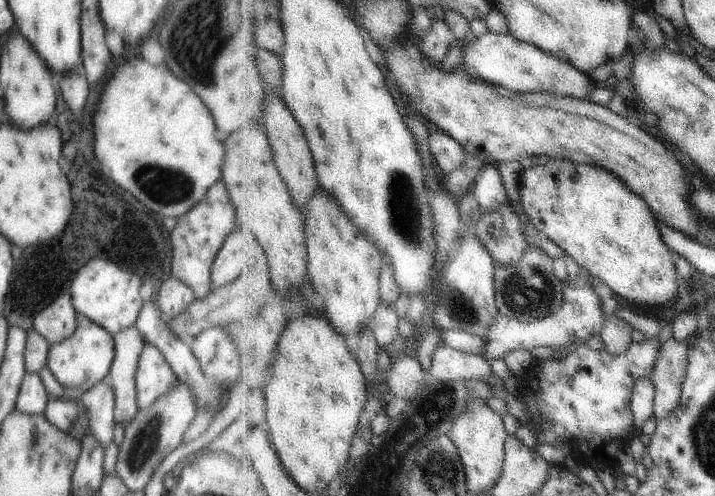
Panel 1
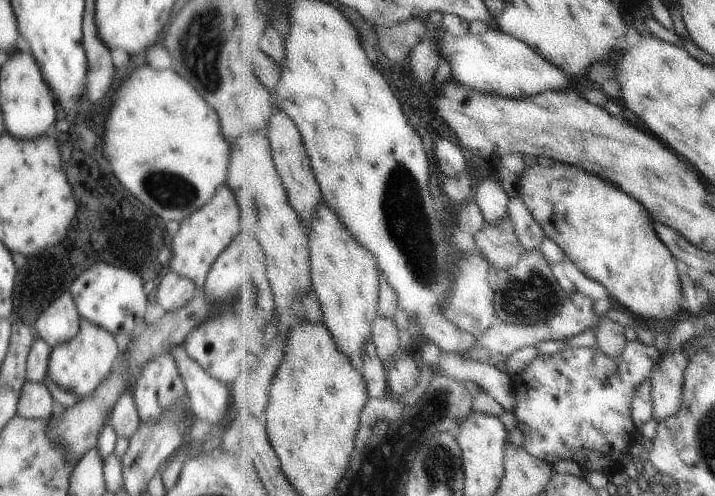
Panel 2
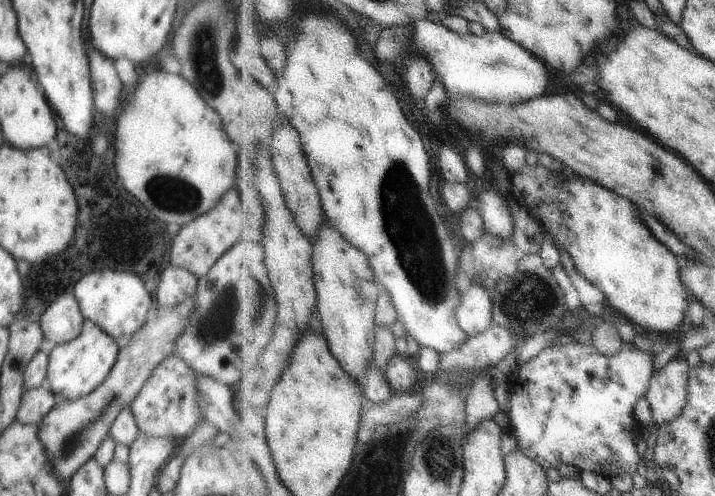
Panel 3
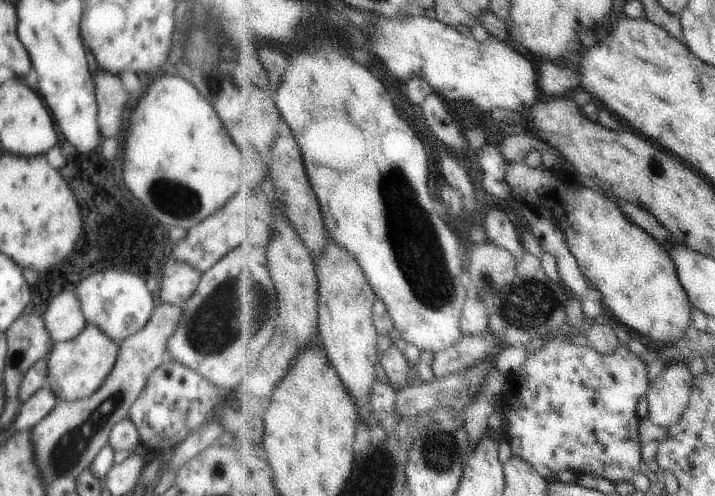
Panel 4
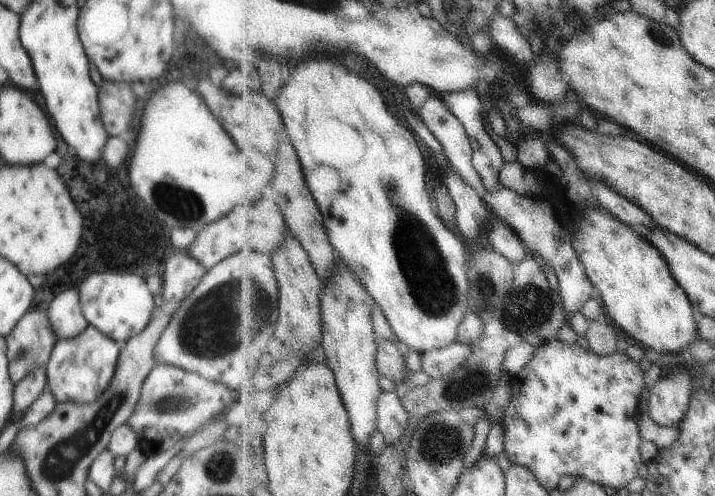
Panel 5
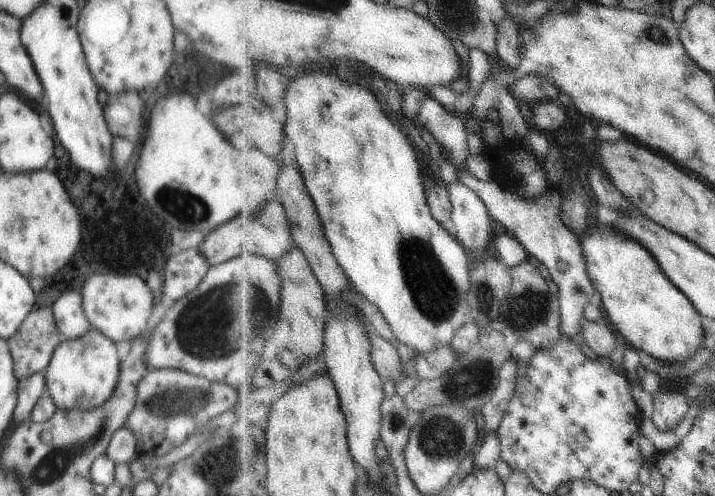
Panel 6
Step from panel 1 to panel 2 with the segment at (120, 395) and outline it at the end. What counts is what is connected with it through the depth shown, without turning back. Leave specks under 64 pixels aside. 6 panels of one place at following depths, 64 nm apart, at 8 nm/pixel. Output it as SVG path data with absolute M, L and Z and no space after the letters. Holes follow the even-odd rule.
M129 387L123 396L117 401L109 422L116 436L130 439L135 431L138 431L139 415L135 408L134 387Z

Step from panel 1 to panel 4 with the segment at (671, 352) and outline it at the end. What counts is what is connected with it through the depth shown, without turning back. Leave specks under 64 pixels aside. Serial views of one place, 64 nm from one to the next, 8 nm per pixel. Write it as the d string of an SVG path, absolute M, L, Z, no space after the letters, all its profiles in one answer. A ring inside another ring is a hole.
M684 363L670 364L666 372L651 383L647 394L648 416L660 426L676 426L684 418L684 410L693 390L692 374Z

